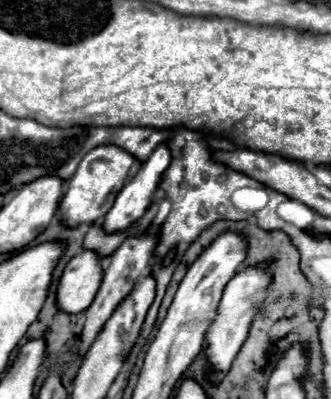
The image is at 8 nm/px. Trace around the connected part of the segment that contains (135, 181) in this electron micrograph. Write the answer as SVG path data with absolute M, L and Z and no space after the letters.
M162 143L156 147L150 159L144 165L140 165L138 173L130 179L130 183L118 193L112 209L106 213L102 221L102 229L106 233L128 231L128 227L144 215L144 211L152 203L160 177L168 169L168 165L170 165L170 151Z

